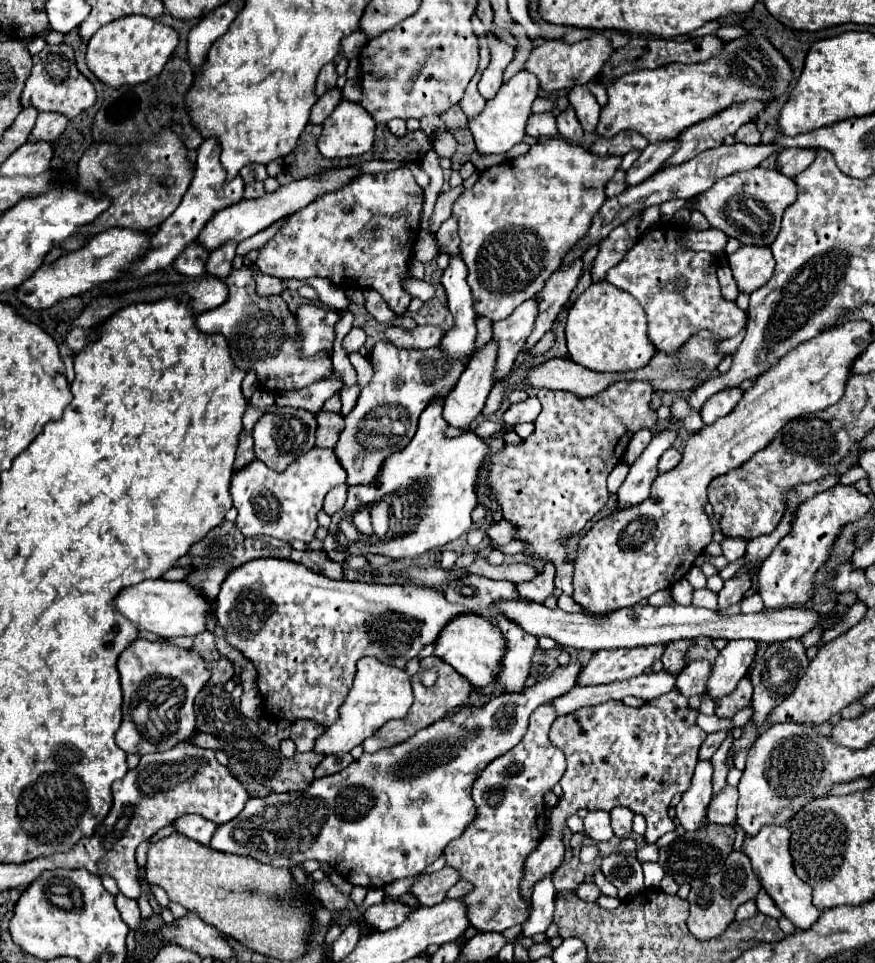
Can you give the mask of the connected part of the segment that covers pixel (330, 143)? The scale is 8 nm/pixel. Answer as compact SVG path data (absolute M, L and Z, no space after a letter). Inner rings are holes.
M340 102L326 118L318 138L318 150L324 158L362 156L372 148L374 120L356 102Z

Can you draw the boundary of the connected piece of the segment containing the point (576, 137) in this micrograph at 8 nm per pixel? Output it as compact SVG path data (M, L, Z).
M568 108L566 112L562 112L558 118L556 118L556 124L558 124L558 132L570 140L572 144L584 144L584 130L574 114L574 108Z

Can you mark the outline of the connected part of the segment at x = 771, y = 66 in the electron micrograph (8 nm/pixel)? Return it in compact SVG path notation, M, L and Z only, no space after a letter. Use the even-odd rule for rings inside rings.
M748 32L728 42L720 56L700 64L668 64L656 70L638 70L608 86L608 104L600 112L596 134L612 138L622 130L634 130L648 142L674 140L686 128L716 116L732 104L760 100L766 106L788 92L792 68L786 58L762 34Z

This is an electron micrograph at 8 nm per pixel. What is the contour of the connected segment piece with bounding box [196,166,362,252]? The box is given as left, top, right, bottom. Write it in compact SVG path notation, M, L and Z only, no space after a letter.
M356 166L332 168L322 174L284 184L274 194L264 194L262 198L256 198L256 200L240 200L236 206L228 206L224 210L220 210L216 216L212 216L212 220L204 226L204 232L200 232L200 236L196 238L196 244L204 244L204 248L208 248L208 252L212 252L212 250L224 246L226 242L240 242L244 238L250 238L252 234L276 224L276 220L284 220L284 218L292 216L294 212L306 208L310 202L318 200L320 196L344 188L348 182L352 182L360 174L362 174L362 170Z

